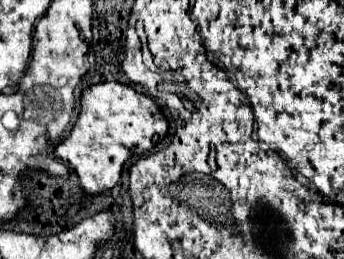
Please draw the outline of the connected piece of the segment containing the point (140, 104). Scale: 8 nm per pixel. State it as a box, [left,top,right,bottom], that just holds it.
[54,82,167,194]

